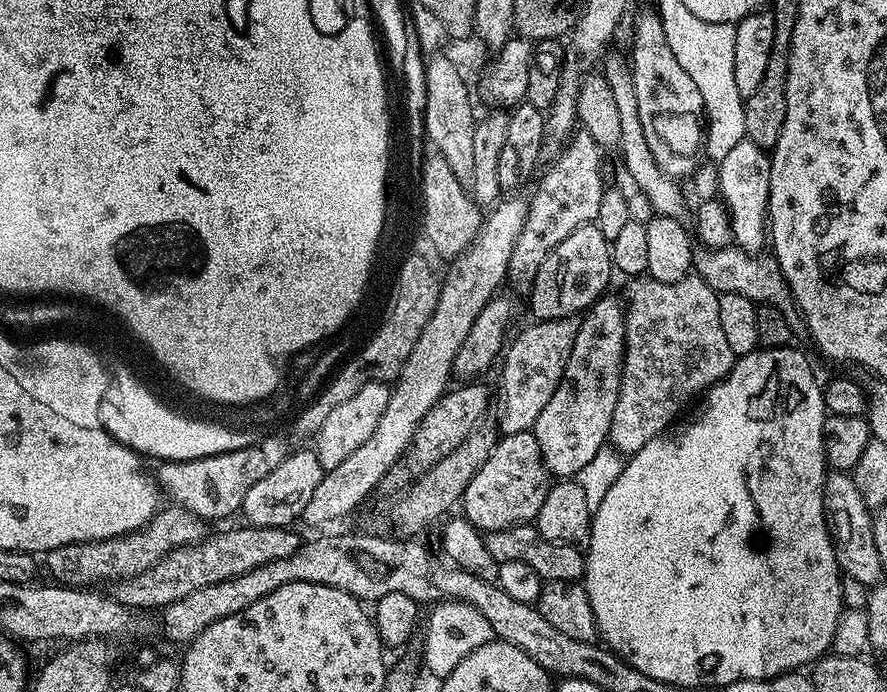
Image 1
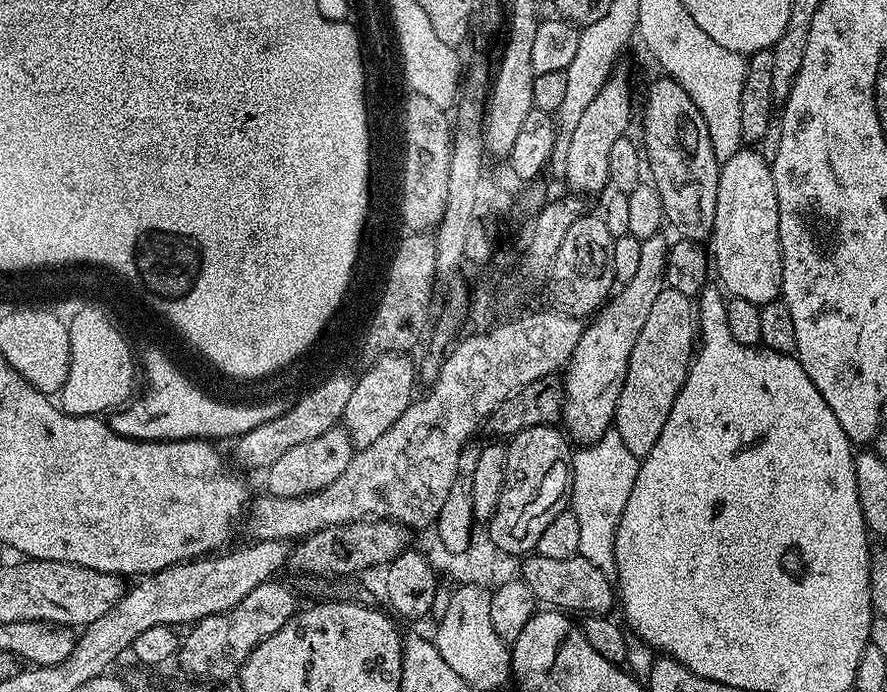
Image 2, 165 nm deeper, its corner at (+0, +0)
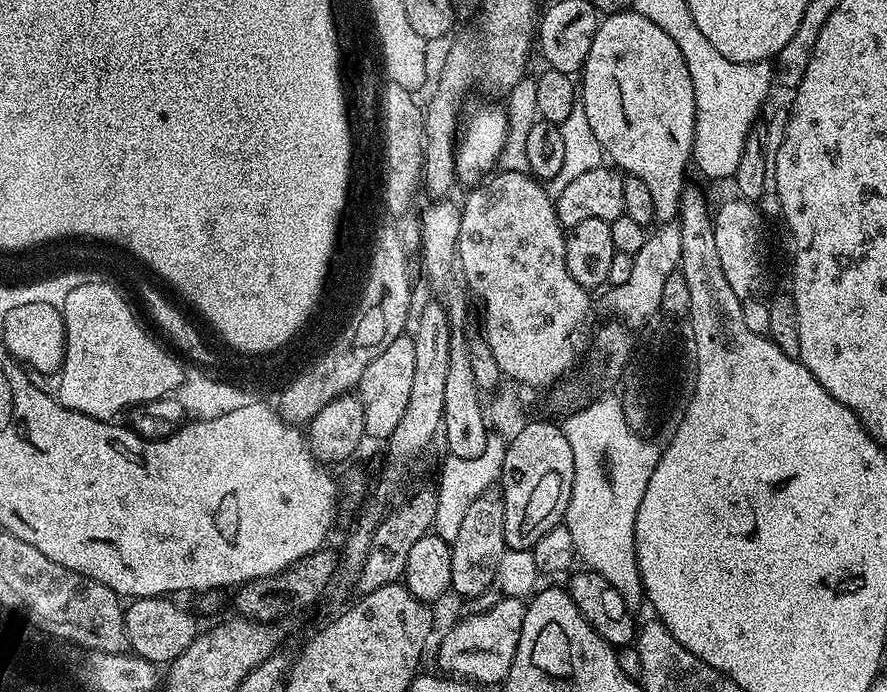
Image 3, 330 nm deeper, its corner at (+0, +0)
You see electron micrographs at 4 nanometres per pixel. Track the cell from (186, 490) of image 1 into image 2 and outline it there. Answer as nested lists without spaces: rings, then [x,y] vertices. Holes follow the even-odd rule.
[[[333,374],[310,390],[293,408],[281,411],[278,418],[263,422],[248,433],[239,437],[236,443],[236,460],[244,468],[260,468],[266,470],[282,454],[286,454],[294,446],[302,442],[310,442],[310,438],[318,438],[318,434],[326,434],[326,430],[337,427],[344,419],[346,402],[350,402],[350,394],[354,383],[353,377]]]

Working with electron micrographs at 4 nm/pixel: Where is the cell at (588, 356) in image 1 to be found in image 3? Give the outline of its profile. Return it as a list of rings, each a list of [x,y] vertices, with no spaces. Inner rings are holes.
[[[635,10],[614,12],[605,15],[596,25],[594,42],[590,42],[590,54],[582,69],[583,76],[584,84],[582,80],[578,96],[594,136],[603,148],[603,155],[612,159],[611,163],[621,173],[642,178],[650,189],[656,220],[660,224],[673,223],[680,209],[680,195],[686,187],[684,171],[690,168],[693,159],[692,143],[696,133],[694,88],[682,50],[678,50],[674,38],[670,38],[662,26],[654,26],[650,18],[642,18]]]

